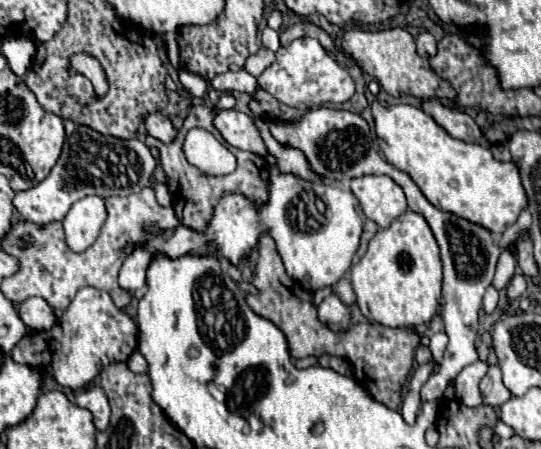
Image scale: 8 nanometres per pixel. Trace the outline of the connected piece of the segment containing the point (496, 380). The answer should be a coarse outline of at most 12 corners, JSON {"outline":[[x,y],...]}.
{"outline":[[489,368],[479,388],[485,404],[499,408],[511,398],[501,370]]}

